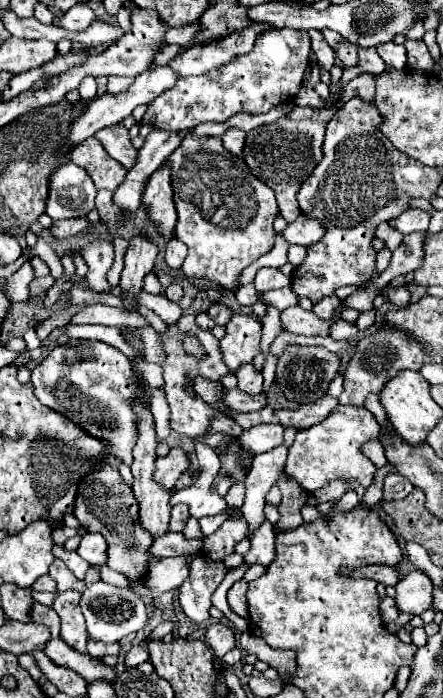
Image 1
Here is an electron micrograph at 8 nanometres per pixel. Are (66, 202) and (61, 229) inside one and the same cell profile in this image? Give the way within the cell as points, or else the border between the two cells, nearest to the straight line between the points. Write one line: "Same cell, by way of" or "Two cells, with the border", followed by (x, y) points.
Two cells, with the border (53, 220), (77, 219), (87, 217)

